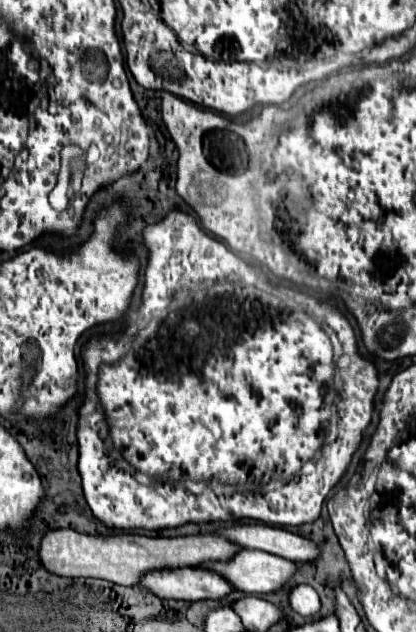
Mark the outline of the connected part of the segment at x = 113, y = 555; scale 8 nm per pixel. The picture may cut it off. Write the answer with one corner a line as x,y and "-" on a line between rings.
51,530
41,540
43,566
59,576
71,578
101,578
121,586
135,586
139,578
153,570
177,570
187,566
201,566
203,562
227,562
243,548
217,534
181,536
181,538
147,538
137,534
117,536
87,536
75,530

